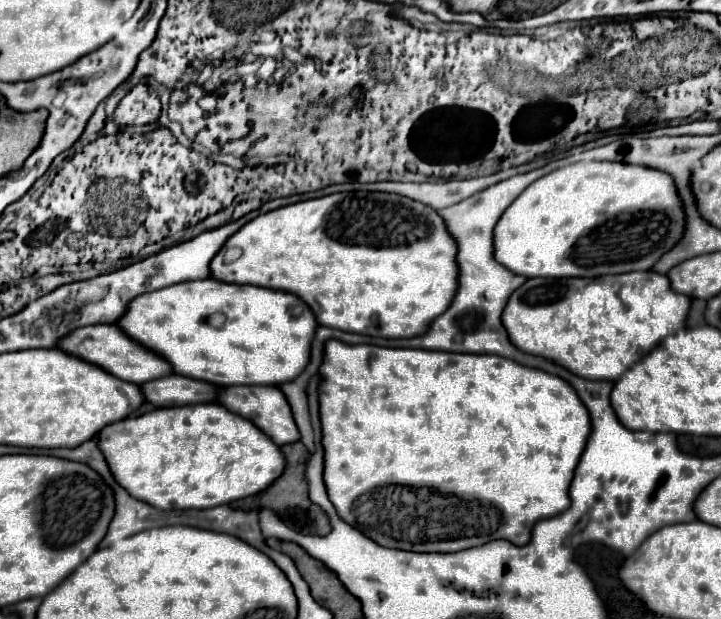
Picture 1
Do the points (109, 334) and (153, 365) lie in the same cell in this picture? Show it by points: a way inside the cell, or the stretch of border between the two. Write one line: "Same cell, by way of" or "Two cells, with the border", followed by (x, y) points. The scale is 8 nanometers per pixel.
Same cell, by way of (133, 347)

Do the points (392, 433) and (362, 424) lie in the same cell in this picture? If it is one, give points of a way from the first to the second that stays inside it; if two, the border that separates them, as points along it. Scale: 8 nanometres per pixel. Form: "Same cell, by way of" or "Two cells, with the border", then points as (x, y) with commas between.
Same cell, by way of (377, 431)

